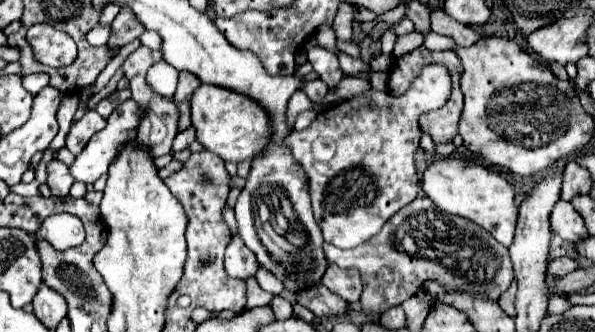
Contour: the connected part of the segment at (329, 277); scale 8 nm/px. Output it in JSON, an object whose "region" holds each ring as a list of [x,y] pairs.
{"region":[[[330,264],[322,284],[332,290],[334,294],[340,294],[344,300],[350,302],[358,302],[360,294],[362,294],[362,280],[360,280],[360,272],[358,270],[342,270],[336,264]]]}

